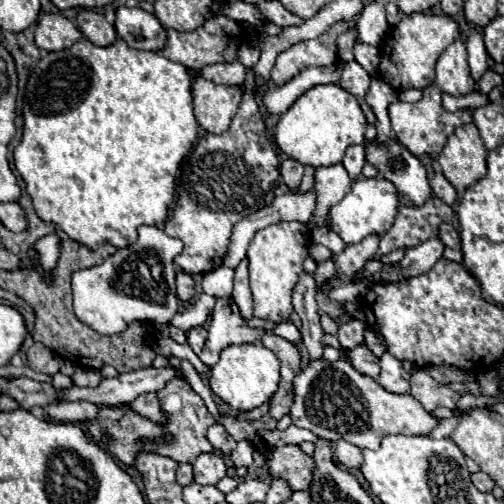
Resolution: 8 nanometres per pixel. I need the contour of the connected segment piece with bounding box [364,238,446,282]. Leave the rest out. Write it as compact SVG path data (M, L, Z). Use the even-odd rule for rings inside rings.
M430 238L426 242L422 242L416 248L410 248L406 252L406 256L396 264L382 264L378 266L376 262L368 262L364 266L364 278L372 278L372 280L382 280L382 282L396 282L402 278L412 278L412 276L420 276L424 272L428 272L438 258L442 258L444 252L444 244L440 238Z

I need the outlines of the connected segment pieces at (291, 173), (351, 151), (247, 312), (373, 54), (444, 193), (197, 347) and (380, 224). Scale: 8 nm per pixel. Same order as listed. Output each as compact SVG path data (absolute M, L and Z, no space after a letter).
M284 158L282 164L280 164L280 174L282 174L286 186L292 190L292 188L300 186L302 174L304 174L304 166L294 158Z
M362 144L350 146L350 148L346 150L346 156L344 156L342 164L344 164L344 168L348 170L350 178L352 178L352 180L356 180L356 178L358 178L358 174L360 174L360 170L362 170L362 166L366 164L366 154L364 154L364 146L362 146Z
M242 260L236 268L232 298L238 304L242 318L250 320L252 318L252 292L250 292L250 286L248 286L248 262L246 260Z
M354 44L354 58L356 62L370 74L370 76L378 76L378 64L380 64L380 52L374 46L368 44Z
M436 172L436 174L434 174L434 178L432 178L432 182L430 182L430 188L432 188L434 196L438 196L444 204L448 204L448 206L454 206L454 204L456 204L456 190L454 190L454 186L444 178L442 172Z
M196 326L196 328L188 330L186 336L188 336L190 348L192 348L196 354L200 354L200 352L202 352L202 346L204 346L204 342L206 342L206 330L204 330L202 326Z
M382 176L376 178L358 178L348 192L338 204L330 208L330 228L346 242L346 244L356 244L364 236L370 234L386 234L396 218L398 212L398 192L394 184Z

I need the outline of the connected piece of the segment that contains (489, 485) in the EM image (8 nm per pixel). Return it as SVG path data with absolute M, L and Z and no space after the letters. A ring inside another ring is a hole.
M484 472L472 474L472 484L474 484L480 492L492 492L492 488L494 488L492 478L490 478L488 474L484 474Z

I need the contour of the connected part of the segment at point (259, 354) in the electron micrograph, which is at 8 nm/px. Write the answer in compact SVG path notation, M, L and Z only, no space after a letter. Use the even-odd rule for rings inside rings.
M232 344L222 350L220 360L210 368L210 388L212 392L228 402L236 410L252 410L270 400L278 388L280 380L280 360L272 350L262 344Z

